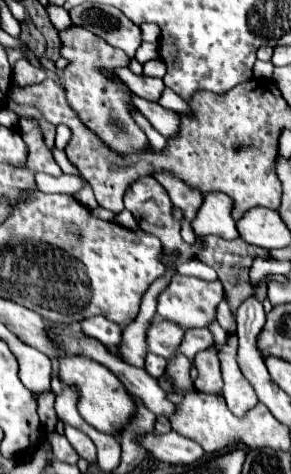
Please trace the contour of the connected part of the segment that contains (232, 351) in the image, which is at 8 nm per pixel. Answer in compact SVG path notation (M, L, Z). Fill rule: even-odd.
M229 335L229 341L225 347L219 345L219 361L223 361L223 397L227 401L227 407L237 415L243 417L249 409L259 403L255 389L251 383L243 377L239 365L237 365L237 339L235 335Z

